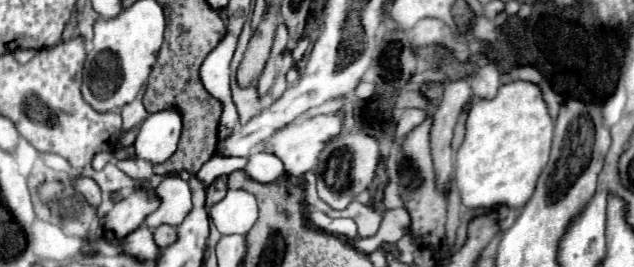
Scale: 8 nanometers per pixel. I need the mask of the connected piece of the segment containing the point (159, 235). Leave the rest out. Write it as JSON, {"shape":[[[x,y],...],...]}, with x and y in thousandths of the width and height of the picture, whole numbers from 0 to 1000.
{"shape":[[[249,846],[249,854],[243,861],[243,906],[246,906],[252,929],[262,929],[262,921],[274,914],[274,899],[281,899],[278,854],[271,854],[271,846]]]}

